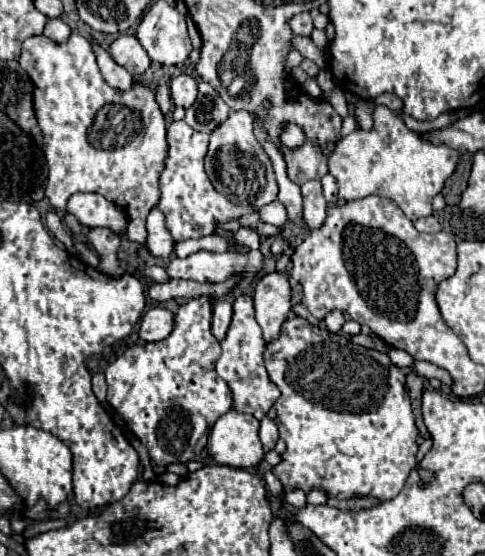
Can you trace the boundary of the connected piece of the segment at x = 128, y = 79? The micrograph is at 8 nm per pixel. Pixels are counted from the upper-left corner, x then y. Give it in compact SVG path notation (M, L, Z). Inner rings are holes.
M92 40L92 50L94 50L94 56L96 56L96 62L100 66L100 72L104 76L104 80L112 86L112 88L118 88L118 90L128 90L134 82L134 76L118 66L114 62L114 58L110 58L110 52L98 42L98 40Z

